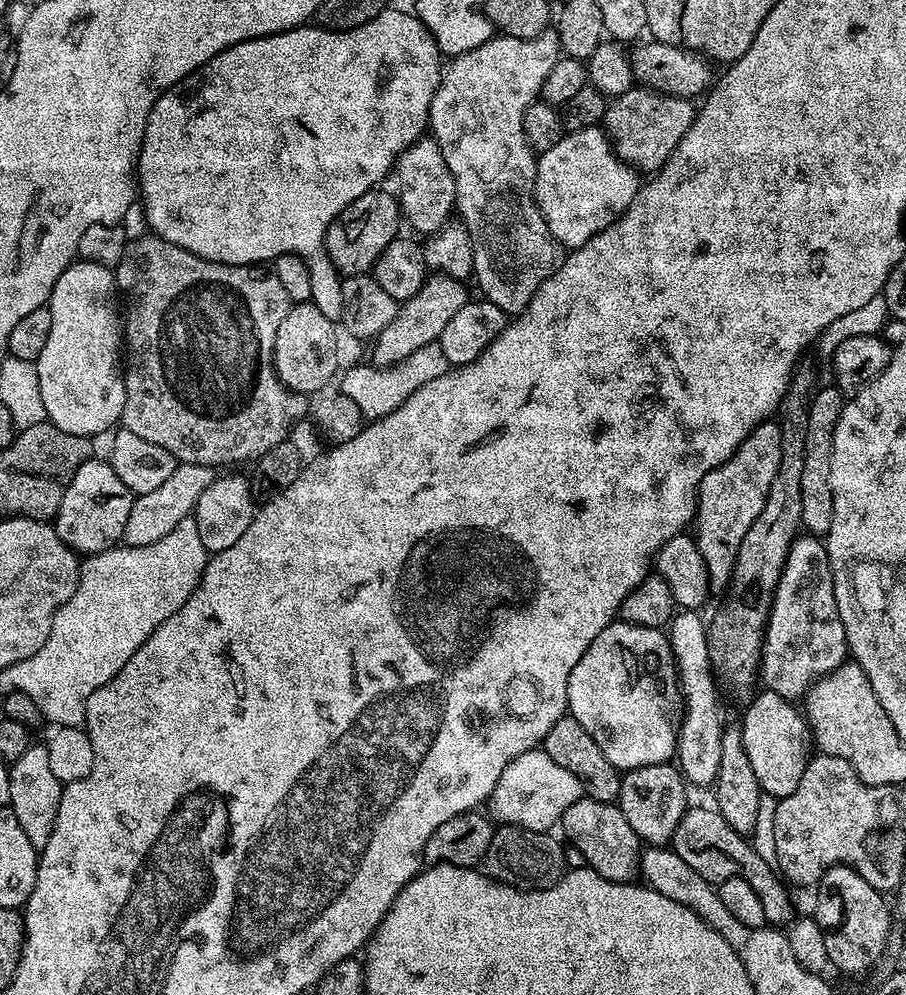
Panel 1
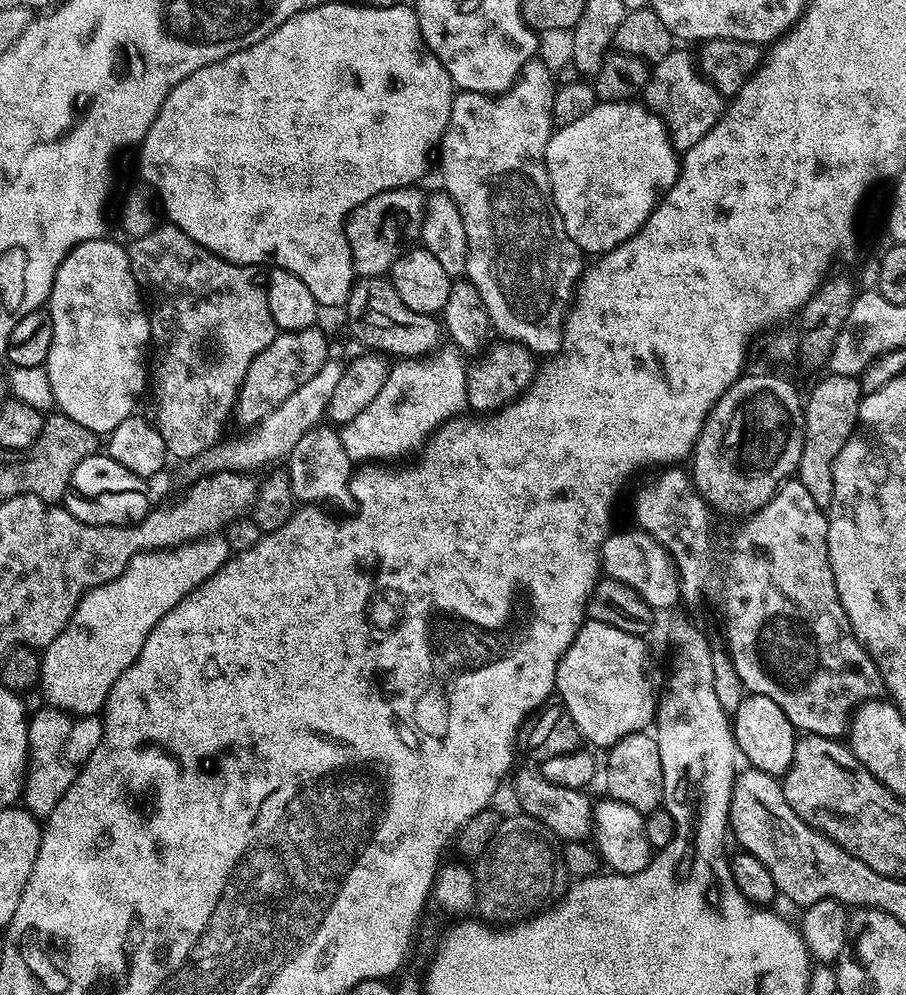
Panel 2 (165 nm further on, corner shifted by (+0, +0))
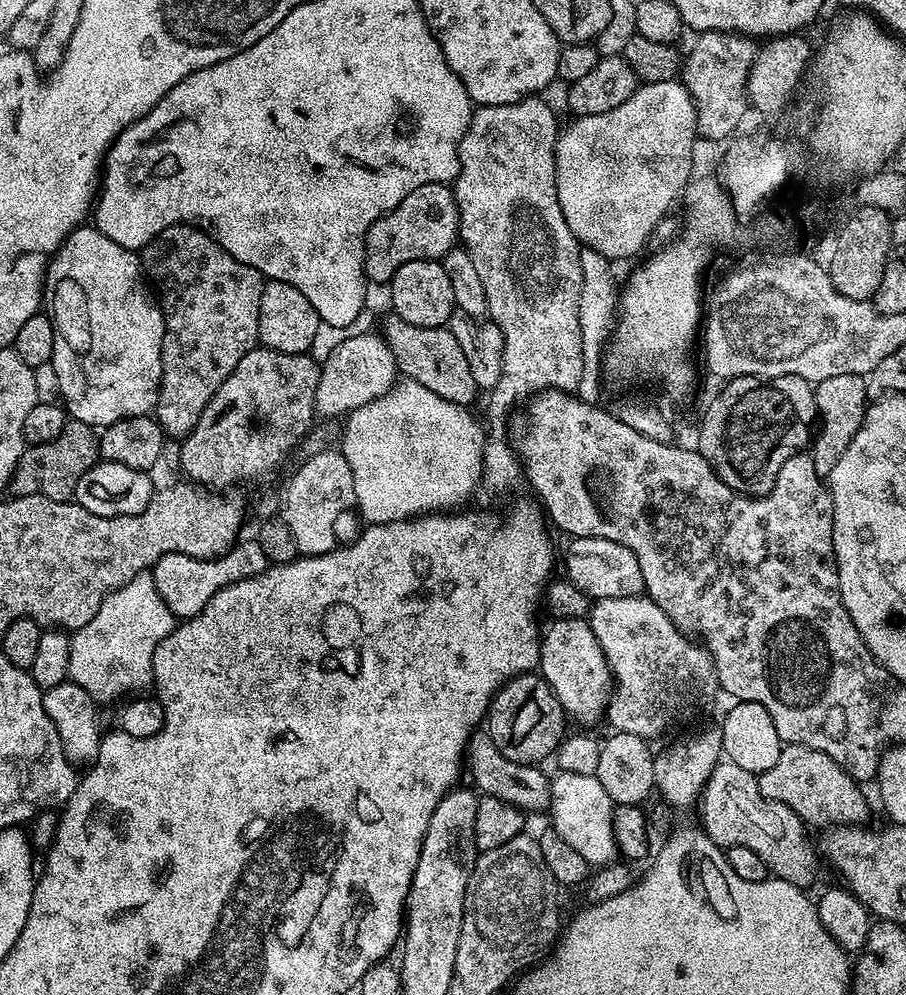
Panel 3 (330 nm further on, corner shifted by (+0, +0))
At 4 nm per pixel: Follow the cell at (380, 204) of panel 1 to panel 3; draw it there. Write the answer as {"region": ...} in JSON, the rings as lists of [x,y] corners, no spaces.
{"region":[[[448,184],[418,186],[393,212],[373,224],[364,242],[364,269],[373,285],[387,285],[398,269],[415,260],[440,260],[460,240],[460,210]]]}

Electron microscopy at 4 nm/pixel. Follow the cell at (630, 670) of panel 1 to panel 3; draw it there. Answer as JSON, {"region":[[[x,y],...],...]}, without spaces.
{"region":[[[556,618],[553,624],[546,628],[540,642],[539,675],[556,691],[558,702],[569,717],[581,720],[584,724],[592,724],[596,719],[603,717],[608,705],[610,689],[614,683],[608,669],[608,657],[602,654],[602,646],[598,646],[598,638],[594,634],[591,623],[587,619],[566,620]]]}

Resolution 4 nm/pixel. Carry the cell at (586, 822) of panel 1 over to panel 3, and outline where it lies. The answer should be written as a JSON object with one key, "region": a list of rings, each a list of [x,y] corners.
{"region":[[[477,731],[469,740],[466,768],[467,771],[468,768],[472,771],[473,782],[471,781],[471,783],[483,795],[502,798],[502,802],[510,802],[510,806],[520,809],[525,814],[540,812],[543,808],[545,811],[552,803],[552,786],[549,773],[544,773],[543,767],[534,764],[519,764],[510,758],[506,758],[496,749],[487,731]]]}

